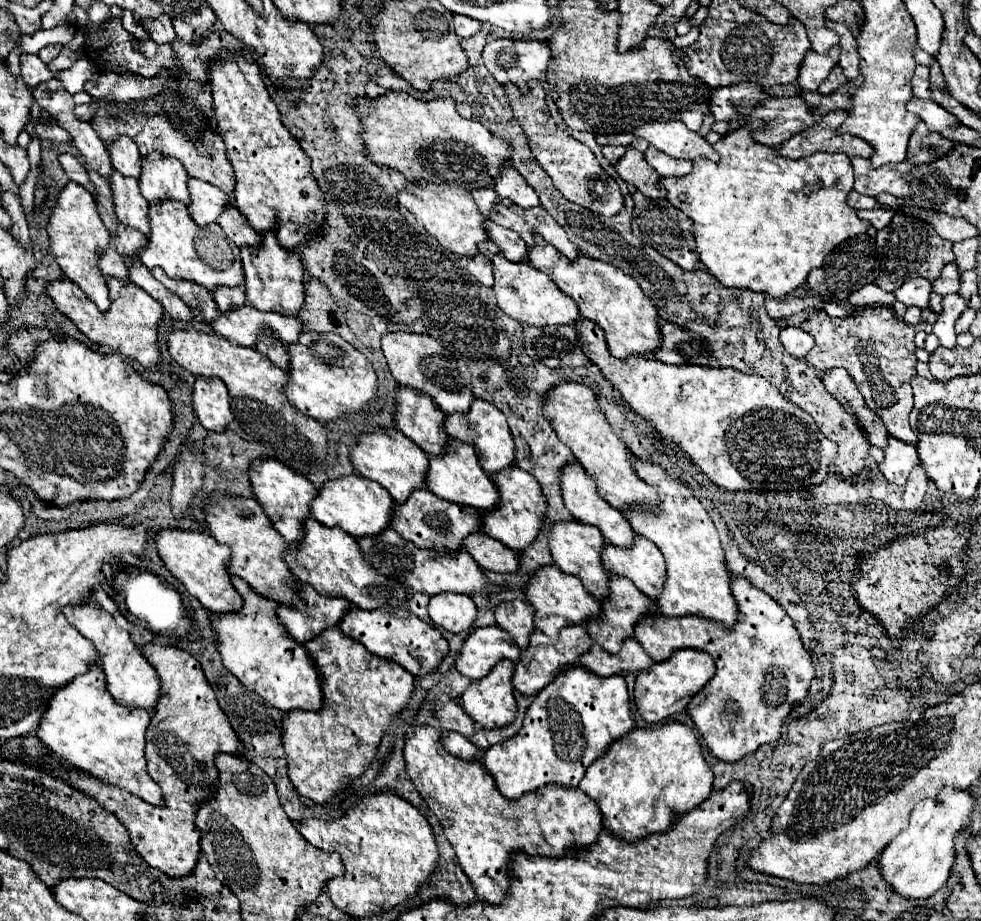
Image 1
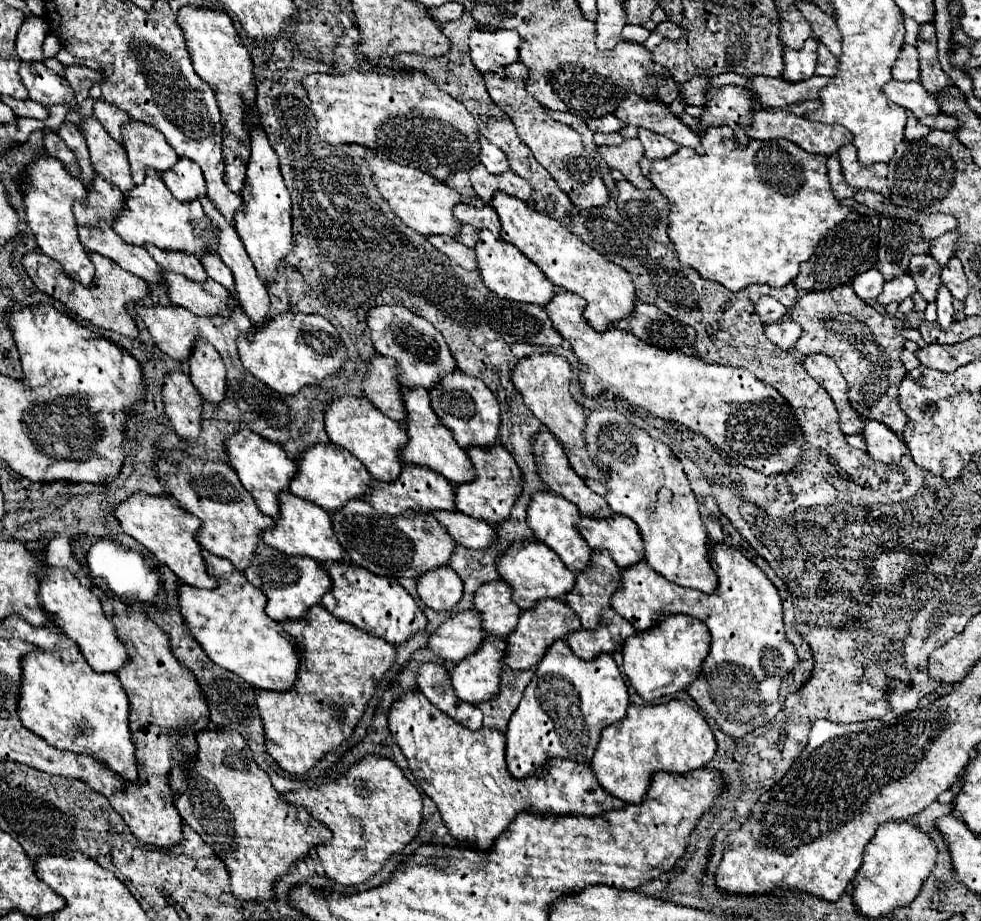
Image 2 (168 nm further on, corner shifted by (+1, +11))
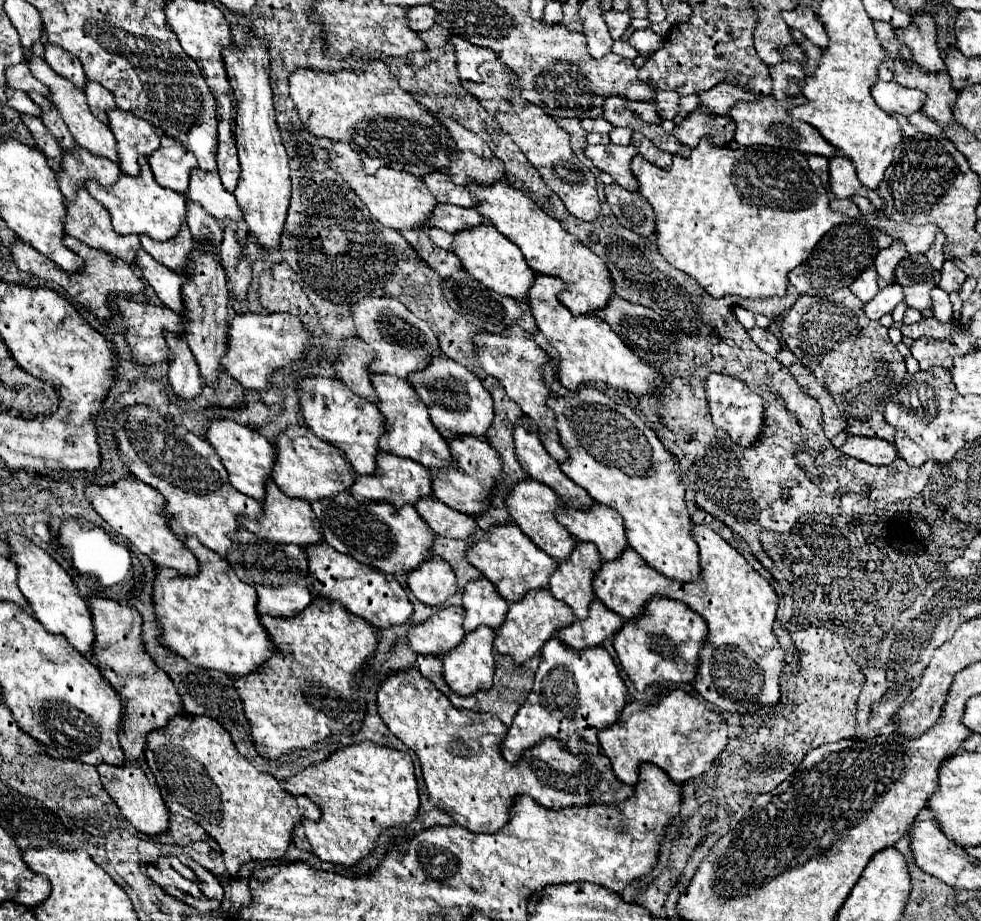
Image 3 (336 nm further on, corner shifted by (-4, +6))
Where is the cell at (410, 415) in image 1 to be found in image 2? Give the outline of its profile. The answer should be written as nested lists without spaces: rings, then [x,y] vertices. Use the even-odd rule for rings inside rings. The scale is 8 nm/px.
[[[376,355],[368,363],[366,377],[362,381],[364,397],[370,399],[384,415],[396,421],[404,421],[404,405],[400,399],[400,381],[396,377],[396,365],[390,357]]]

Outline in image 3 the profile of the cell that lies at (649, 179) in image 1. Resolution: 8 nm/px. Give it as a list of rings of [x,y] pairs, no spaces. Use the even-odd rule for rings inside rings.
[[[633,144],[627,146],[587,146],[585,156],[591,158],[591,162],[601,170],[613,176],[613,180],[627,188],[627,190],[637,190],[637,178],[633,178],[631,172],[631,160],[637,154],[637,148]]]

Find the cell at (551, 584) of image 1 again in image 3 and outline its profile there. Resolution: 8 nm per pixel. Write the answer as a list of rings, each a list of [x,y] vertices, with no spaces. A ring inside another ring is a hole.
[[[493,526],[473,548],[467,550],[467,560],[489,578],[499,594],[507,602],[521,602],[529,590],[547,590],[551,574],[559,568],[559,562],[547,556],[525,536],[517,526]]]

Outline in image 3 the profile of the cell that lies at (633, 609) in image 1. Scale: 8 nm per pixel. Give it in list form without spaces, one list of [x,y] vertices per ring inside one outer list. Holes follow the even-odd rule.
[[[579,542],[571,558],[567,562],[559,562],[559,570],[549,580],[549,592],[561,602],[569,604],[579,620],[587,618],[587,608],[595,600],[593,578],[599,572],[599,568],[599,550],[589,542]]]

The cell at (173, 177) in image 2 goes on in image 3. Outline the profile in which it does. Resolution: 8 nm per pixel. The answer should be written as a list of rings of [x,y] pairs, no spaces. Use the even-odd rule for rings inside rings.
[[[163,136],[159,150],[149,156],[149,166],[161,186],[171,188],[175,192],[187,192],[191,172],[193,168],[197,168],[197,160],[179,142],[173,142],[173,138]]]

